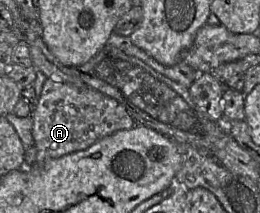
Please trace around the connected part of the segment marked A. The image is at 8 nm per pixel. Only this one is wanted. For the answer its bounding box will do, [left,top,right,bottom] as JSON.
[30,78,136,165]

